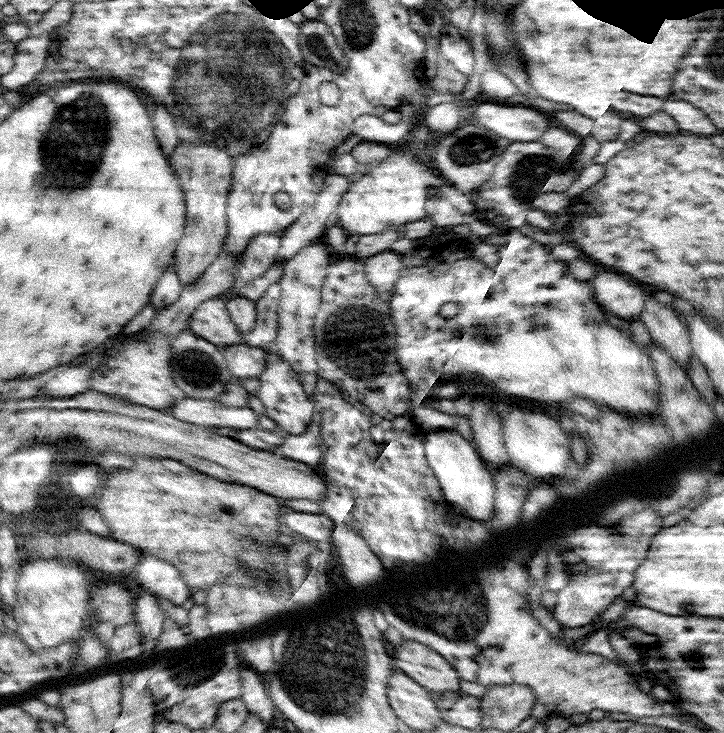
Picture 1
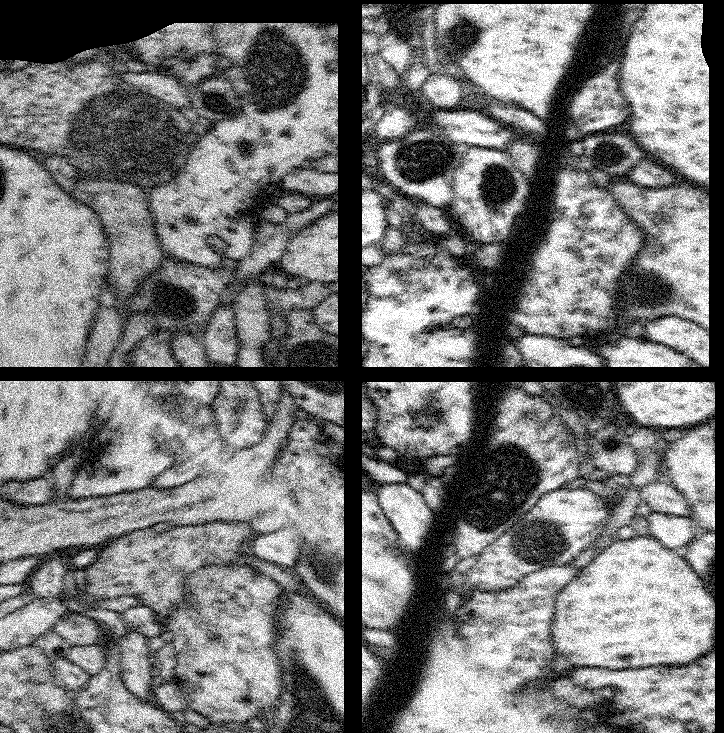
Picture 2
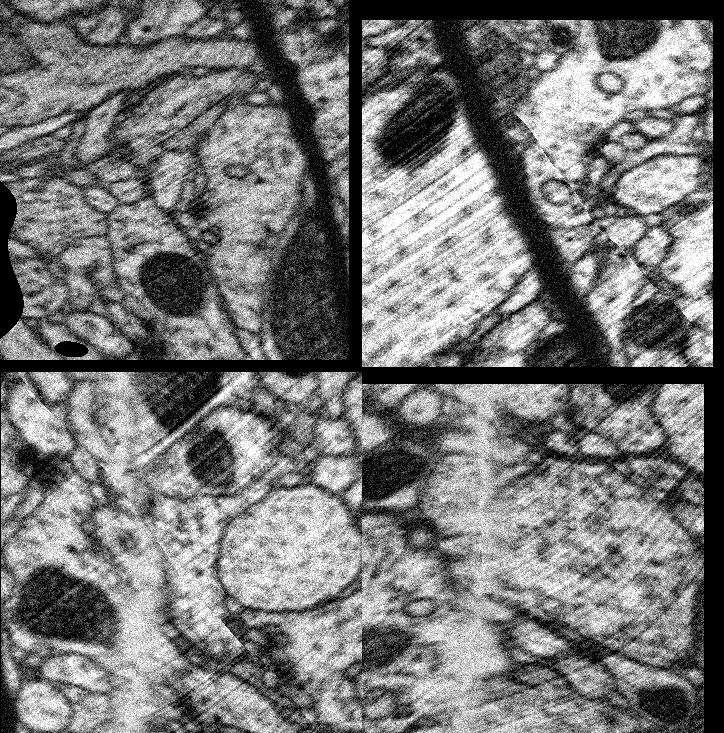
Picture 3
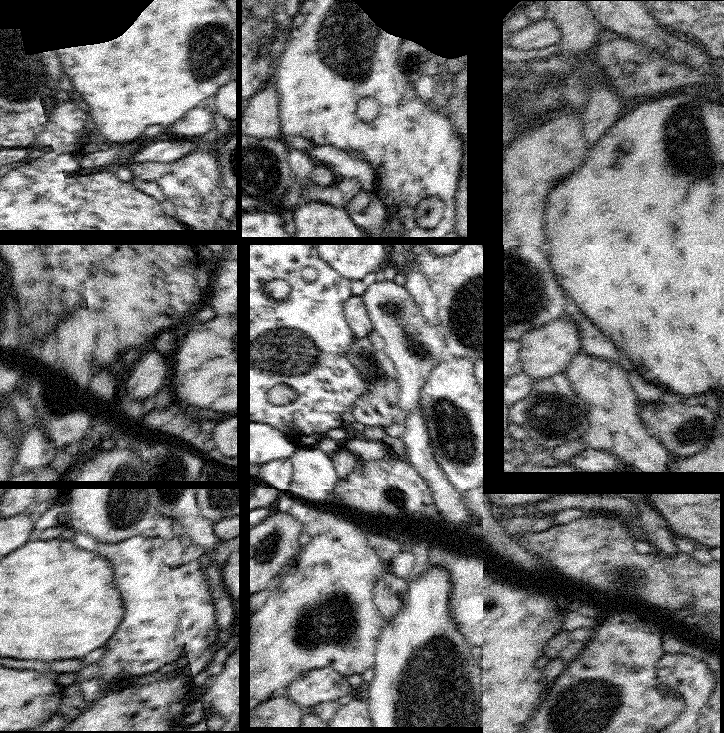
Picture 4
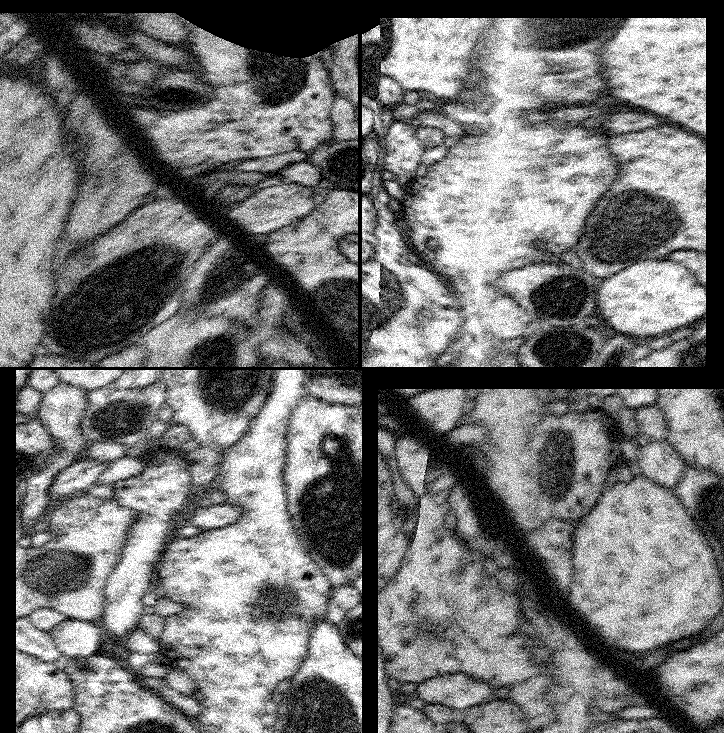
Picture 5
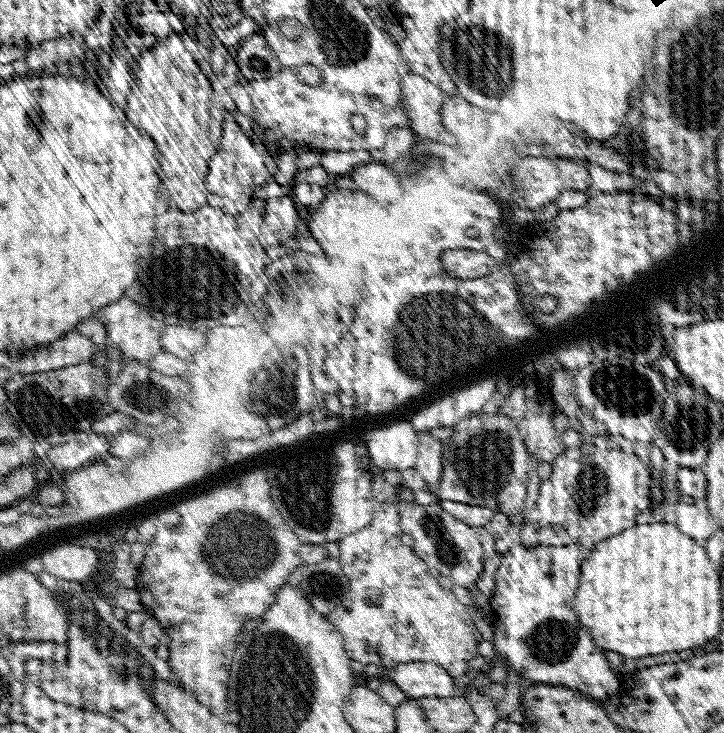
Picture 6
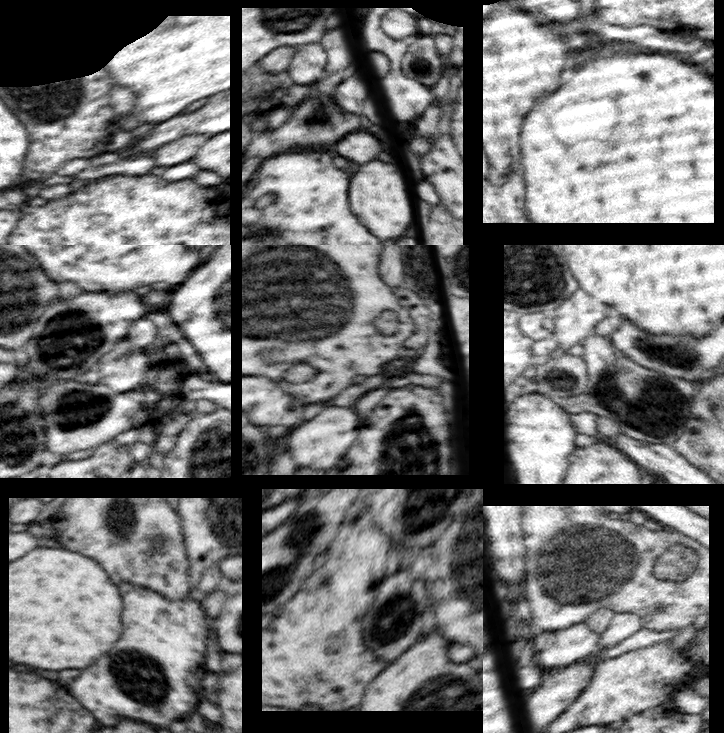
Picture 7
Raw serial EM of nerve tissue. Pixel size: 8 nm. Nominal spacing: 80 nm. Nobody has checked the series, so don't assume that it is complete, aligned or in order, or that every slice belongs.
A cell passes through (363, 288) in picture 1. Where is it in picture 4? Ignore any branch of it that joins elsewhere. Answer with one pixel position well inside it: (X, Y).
(368, 355)

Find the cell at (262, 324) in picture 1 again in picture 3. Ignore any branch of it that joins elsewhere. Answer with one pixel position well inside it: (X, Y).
(581, 280)

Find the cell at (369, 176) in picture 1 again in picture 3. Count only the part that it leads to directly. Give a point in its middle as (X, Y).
(652, 187)

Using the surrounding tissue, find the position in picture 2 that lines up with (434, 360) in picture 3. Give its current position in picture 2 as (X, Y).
(52, 458)

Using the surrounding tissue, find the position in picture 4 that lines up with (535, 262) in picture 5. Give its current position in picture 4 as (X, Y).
(68, 299)

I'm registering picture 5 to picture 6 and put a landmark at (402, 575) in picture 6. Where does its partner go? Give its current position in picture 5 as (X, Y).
(442, 572)

